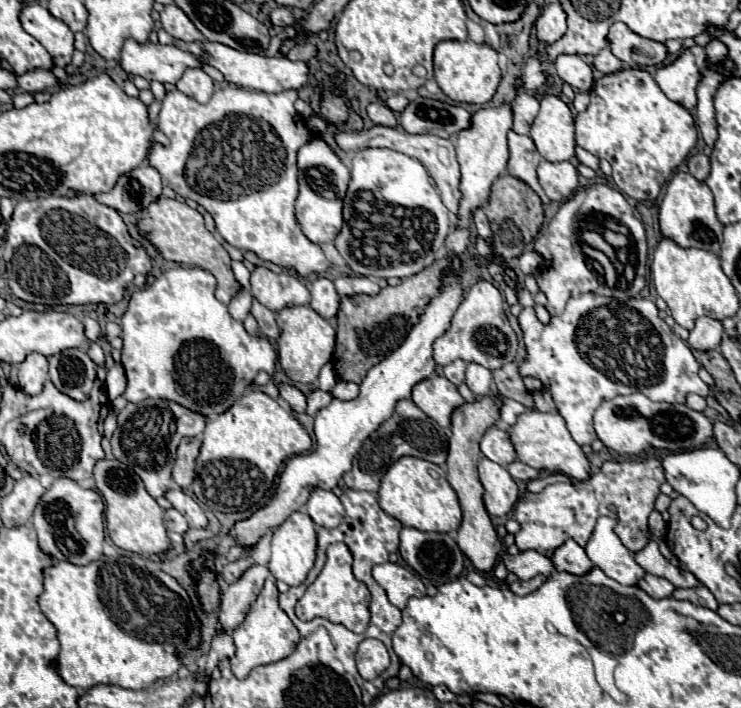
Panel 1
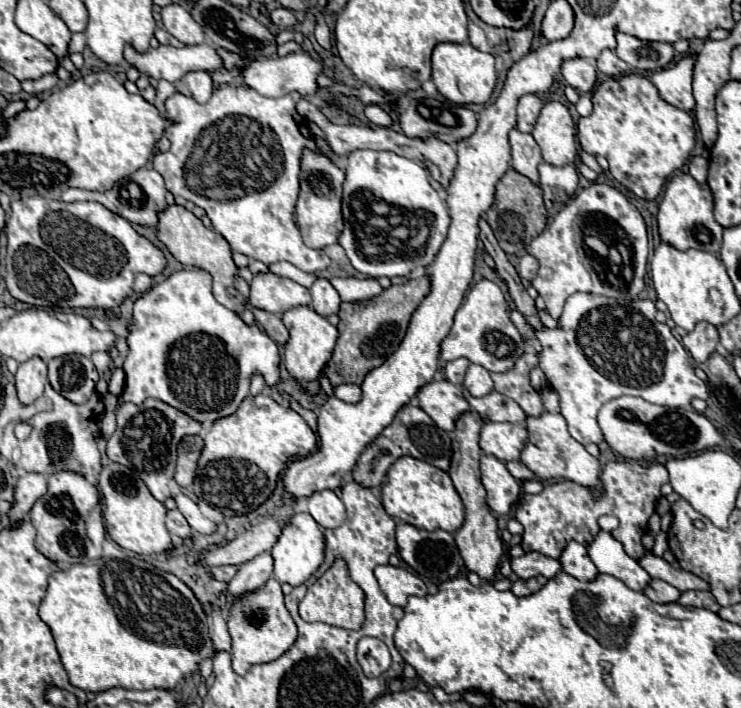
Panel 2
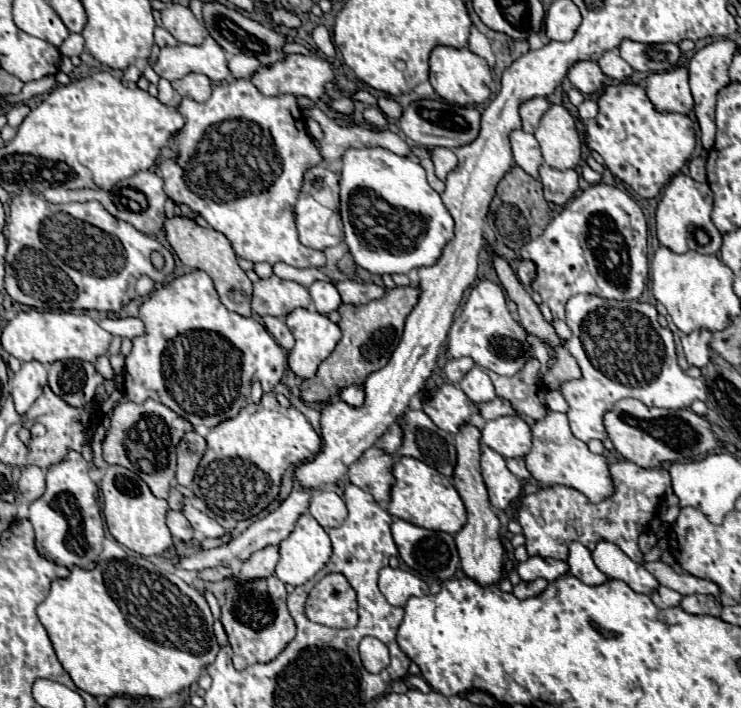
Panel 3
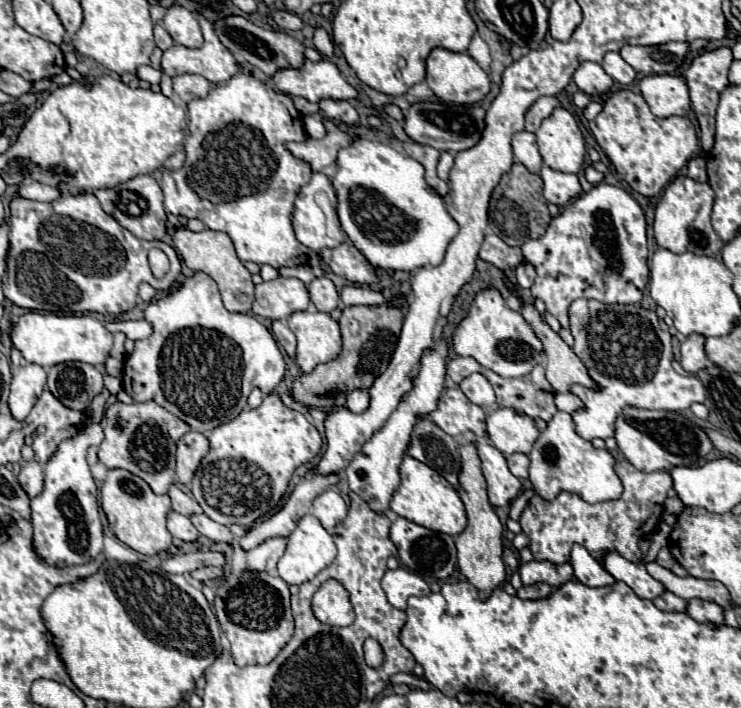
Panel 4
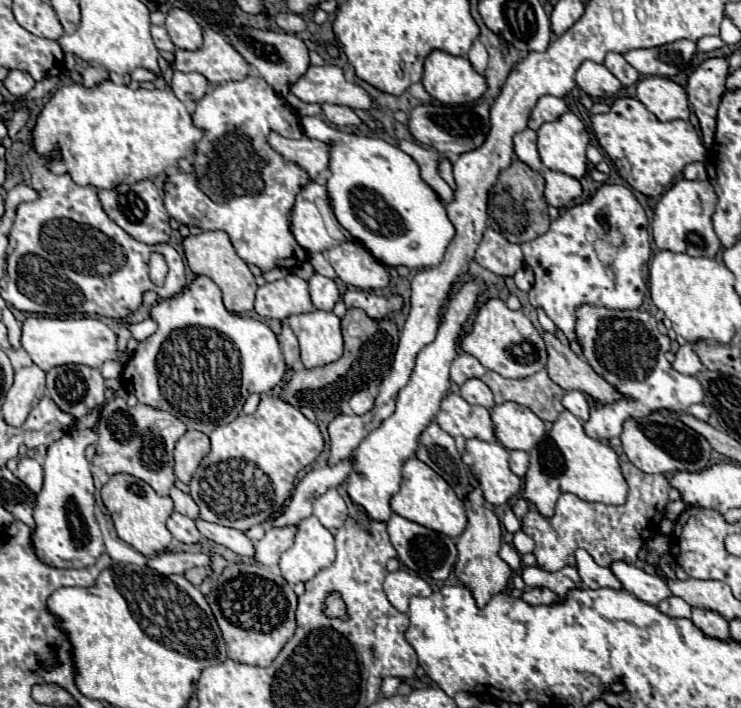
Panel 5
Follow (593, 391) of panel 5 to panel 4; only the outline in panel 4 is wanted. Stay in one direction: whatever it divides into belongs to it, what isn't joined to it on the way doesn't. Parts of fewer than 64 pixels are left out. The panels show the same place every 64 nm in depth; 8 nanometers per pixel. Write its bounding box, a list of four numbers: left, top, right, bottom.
[520,302,594,392]

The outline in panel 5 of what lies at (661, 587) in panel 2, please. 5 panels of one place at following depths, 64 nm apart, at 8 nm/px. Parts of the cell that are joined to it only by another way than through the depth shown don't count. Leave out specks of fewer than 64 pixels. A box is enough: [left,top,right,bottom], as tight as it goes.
[658,596,690,618]

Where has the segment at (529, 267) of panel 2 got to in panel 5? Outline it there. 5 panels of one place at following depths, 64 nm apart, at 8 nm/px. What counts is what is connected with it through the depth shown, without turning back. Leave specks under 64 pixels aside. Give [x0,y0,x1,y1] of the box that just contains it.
[514,266,534,292]

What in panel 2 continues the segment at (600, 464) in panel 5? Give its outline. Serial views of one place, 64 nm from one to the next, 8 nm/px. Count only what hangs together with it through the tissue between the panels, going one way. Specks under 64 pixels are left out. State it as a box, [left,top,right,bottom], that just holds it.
[520,412,600,496]

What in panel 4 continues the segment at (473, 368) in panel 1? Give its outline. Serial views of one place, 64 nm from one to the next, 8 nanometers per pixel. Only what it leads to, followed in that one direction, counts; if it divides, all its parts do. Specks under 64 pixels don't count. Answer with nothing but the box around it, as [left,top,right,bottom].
[458,372,496,408]

